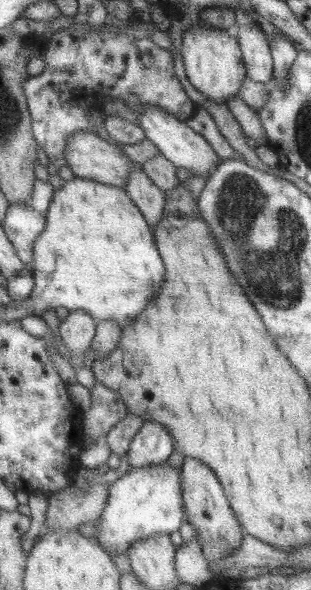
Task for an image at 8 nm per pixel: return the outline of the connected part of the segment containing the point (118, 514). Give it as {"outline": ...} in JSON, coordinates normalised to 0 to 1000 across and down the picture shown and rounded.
{"outline":[[[534,781],[518,788],[418,795],[389,812],[360,819],[347,858],[302,902],[328,924],[357,939],[367,934],[415,937],[437,919],[579,898],[605,878],[588,812],[588,790],[559,793]]]}

